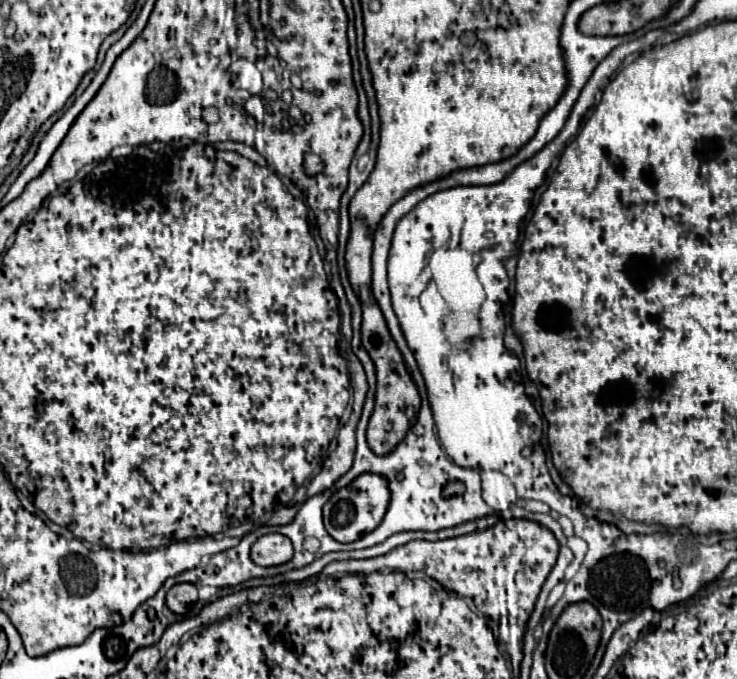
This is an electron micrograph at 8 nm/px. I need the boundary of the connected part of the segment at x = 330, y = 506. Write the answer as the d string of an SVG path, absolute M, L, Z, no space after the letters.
M364 473L358 479L354 479L348 487L336 491L324 505L324 527L332 539L340 543L352 543L380 525L388 501L390 501L390 489L386 479L380 475Z

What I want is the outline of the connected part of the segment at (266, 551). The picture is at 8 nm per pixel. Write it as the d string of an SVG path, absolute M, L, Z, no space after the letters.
M274 533L274 535L264 535L254 543L250 551L250 559L262 567L274 567L290 561L292 553L294 551L292 551L290 539Z

